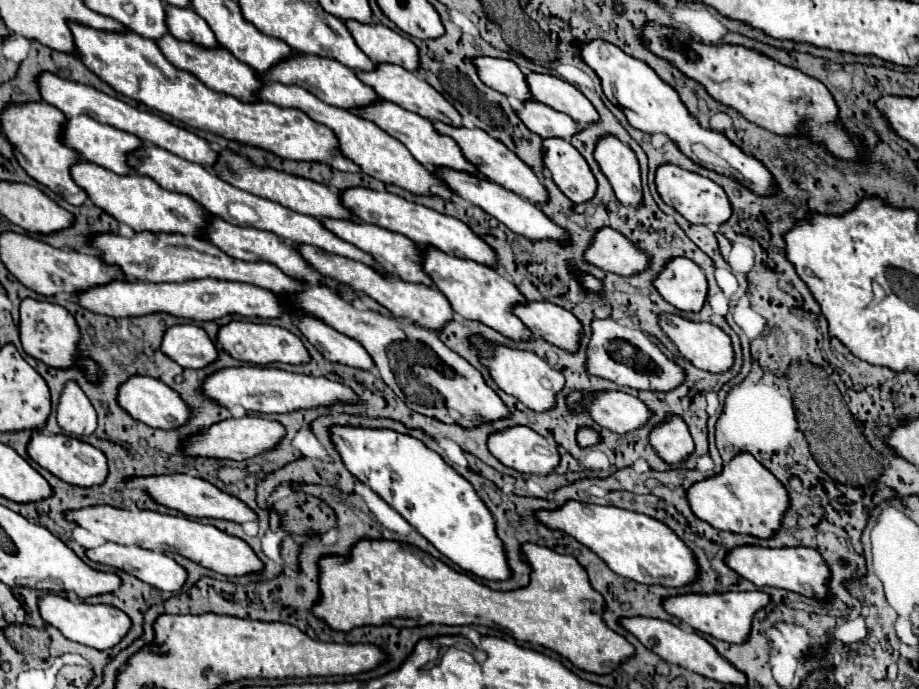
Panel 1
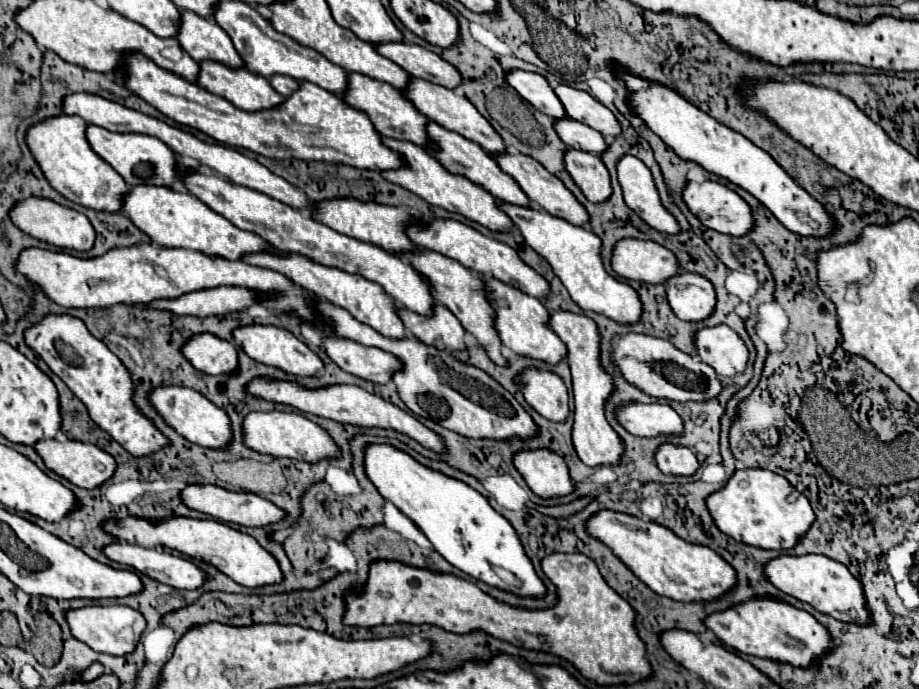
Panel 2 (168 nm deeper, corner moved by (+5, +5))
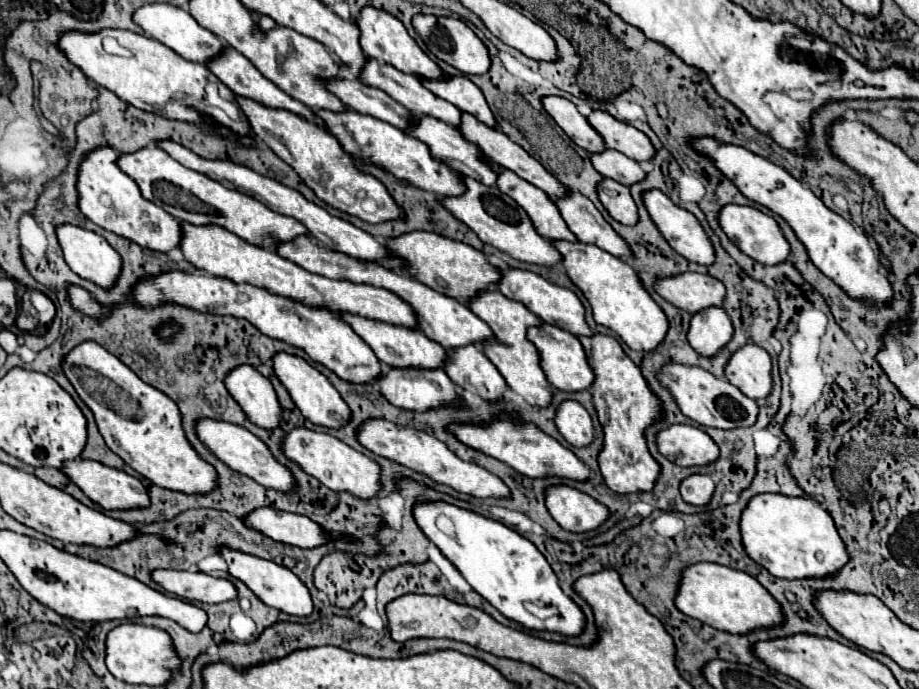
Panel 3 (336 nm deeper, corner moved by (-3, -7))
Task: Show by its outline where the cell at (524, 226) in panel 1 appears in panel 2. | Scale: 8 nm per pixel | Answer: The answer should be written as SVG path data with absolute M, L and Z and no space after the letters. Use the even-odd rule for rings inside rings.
M499 201L499 209L511 217L515 227L521 231L525 241L549 261L553 267L553 273L561 279L561 283L567 287L571 299L585 311L595 311L601 313L609 319L615 319L617 323L635 323L639 321L641 315L641 303L635 291L617 281L615 277L607 275L603 269L599 249L601 249L601 239L591 233L585 227L571 225L569 221L555 217L539 207L521 207L513 205L507 201Z

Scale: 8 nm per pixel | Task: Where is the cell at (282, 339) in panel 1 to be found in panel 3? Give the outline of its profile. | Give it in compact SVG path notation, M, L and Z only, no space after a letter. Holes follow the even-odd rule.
M279 353L279 355L275 355L273 363L275 363L275 375L287 387L293 403L299 407L303 417L309 419L313 425L323 425L329 429L341 429L351 421L349 405L341 399L341 395L327 381L327 377L323 373L319 373L317 369L313 369L307 361L299 359L295 355L289 355L289 353Z

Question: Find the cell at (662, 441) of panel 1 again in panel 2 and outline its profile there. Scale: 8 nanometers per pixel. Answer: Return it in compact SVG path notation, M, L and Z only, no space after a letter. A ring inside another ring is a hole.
M673 443L659 445L655 451L655 461L663 473L671 475L693 475L699 467L699 461L691 449Z

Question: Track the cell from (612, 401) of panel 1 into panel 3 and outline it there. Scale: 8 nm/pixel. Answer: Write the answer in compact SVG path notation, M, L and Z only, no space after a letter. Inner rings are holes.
M671 425L657 435L659 451L681 467L701 467L719 459L719 447L701 429L691 425Z

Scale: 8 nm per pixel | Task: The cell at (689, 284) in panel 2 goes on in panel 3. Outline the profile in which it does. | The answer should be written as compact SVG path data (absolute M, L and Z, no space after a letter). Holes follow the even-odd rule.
M709 307L707 311L693 315L687 337L699 355L715 357L731 341L733 325L723 309Z

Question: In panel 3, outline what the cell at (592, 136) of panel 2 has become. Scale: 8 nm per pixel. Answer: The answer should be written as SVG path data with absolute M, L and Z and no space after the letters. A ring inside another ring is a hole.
M603 151L599 155L591 155L591 163L603 177L615 179L625 187L631 187L647 177L639 163L627 159L625 155L619 155L619 151Z

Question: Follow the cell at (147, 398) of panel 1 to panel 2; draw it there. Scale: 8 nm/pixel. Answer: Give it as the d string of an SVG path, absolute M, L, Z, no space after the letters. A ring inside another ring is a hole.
M153 387L149 391L149 401L169 427L173 427L179 435L183 435L191 443L211 447L211 449L221 449L231 439L231 421L229 421L227 413L193 389L187 389L187 387Z

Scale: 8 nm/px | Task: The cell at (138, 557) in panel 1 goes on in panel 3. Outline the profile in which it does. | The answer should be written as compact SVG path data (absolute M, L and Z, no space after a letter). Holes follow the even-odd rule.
M153 571L153 581L167 593L173 593L187 601L199 603L223 603L237 597L237 589L229 579L211 577L199 571Z

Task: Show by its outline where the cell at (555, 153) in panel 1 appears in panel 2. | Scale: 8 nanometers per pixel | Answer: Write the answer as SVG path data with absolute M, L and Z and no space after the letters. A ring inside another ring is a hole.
M567 149L563 155L565 169L575 181L575 185L585 193L585 197L593 203L601 203L611 195L609 173L597 155L587 151Z

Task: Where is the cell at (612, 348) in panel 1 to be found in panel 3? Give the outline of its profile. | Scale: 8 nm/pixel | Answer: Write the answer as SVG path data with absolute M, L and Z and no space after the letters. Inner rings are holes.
M671 363L671 367L663 367L663 371L659 371L659 381L673 393L683 415L691 417L699 425L717 429L737 429L737 427L751 427L757 421L759 407L755 399L749 399L727 379L717 379L709 371L703 371L701 367Z

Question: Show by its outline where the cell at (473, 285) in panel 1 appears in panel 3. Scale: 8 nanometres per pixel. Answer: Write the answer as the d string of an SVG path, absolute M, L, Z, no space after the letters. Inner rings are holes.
M543 323L543 327L531 327L531 331L527 331L527 337L535 343L535 347L539 347L543 371L547 371L547 379L551 381L553 387L573 393L573 391L585 391L593 385L595 373L587 361L581 341L575 335L571 335L569 331L563 331L559 327Z

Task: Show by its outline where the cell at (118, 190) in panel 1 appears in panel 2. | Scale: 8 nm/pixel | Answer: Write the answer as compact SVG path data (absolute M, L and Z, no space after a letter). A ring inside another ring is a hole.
M147 183L135 185L135 187L129 187L129 191L123 195L121 211L131 219L131 223L137 229L141 229L145 235L149 235L149 239L153 243L157 243L161 247L185 247L191 251L201 251L205 255L223 257L223 259L239 259L243 253L253 253L253 251L261 251L261 249L275 251L259 235L235 227L231 221L227 221L223 215L209 209L203 201L199 201L195 195L191 195L187 191L175 191L171 187L159 187L159 185L147 185Z

